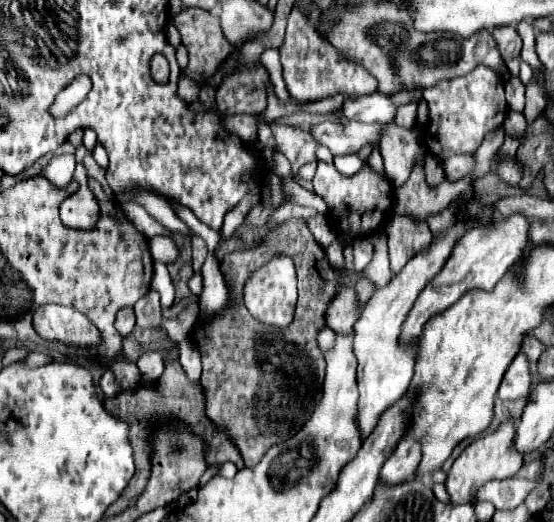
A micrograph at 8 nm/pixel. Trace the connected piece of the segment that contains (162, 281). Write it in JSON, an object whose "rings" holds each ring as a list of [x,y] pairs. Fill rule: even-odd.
{"rings":[[[163,264],[155,266],[155,274],[153,274],[150,288],[159,292],[163,308],[171,308],[173,306],[173,302],[175,302],[175,288],[171,284],[168,269]]]}

